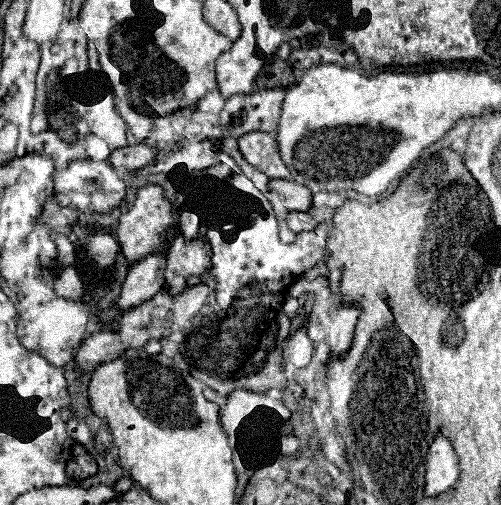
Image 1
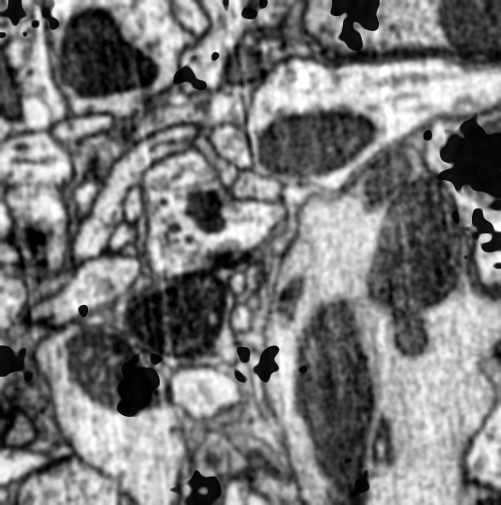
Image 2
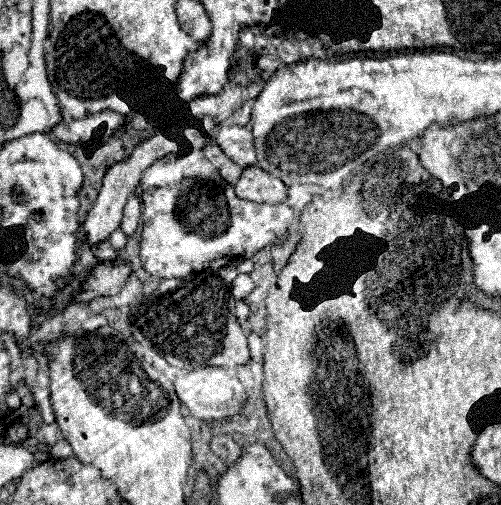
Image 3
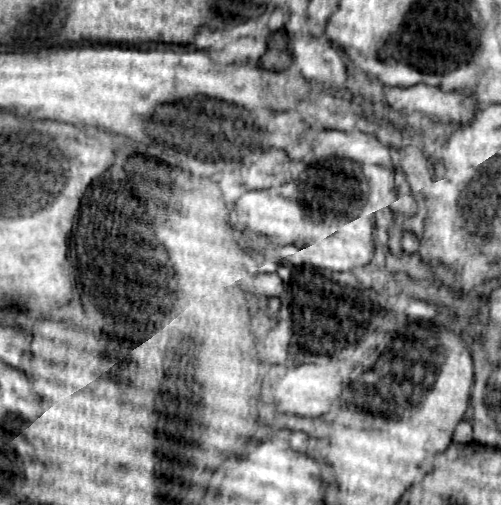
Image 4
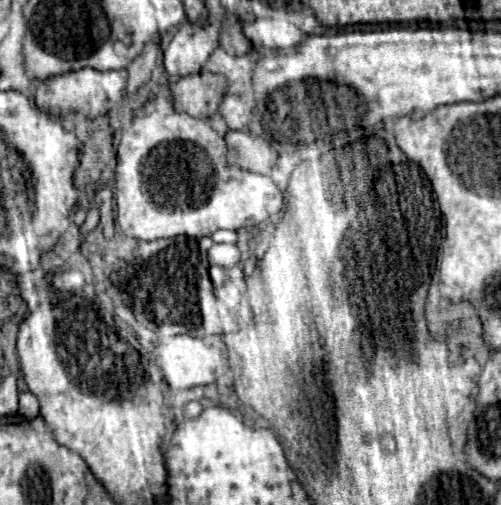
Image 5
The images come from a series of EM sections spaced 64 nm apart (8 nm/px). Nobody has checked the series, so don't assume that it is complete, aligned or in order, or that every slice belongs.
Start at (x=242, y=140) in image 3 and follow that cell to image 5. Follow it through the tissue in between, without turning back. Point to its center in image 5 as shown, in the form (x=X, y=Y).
(x=237, y=114)

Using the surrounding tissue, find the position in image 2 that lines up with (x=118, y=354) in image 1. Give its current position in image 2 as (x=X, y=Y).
(x=60, y=324)

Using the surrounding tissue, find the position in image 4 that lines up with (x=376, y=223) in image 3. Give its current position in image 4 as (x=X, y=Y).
(x=158, y=216)

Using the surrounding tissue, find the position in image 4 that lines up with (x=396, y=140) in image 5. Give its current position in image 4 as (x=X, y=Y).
(x=114, y=158)

